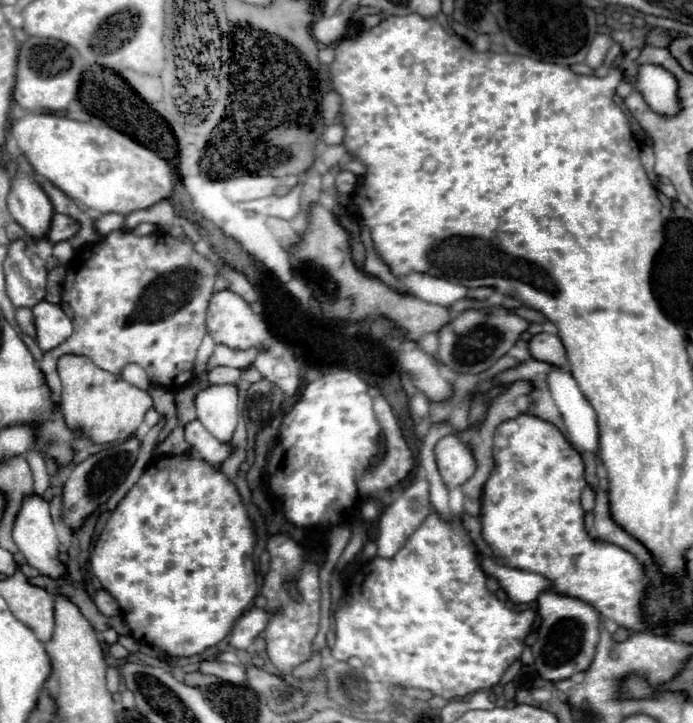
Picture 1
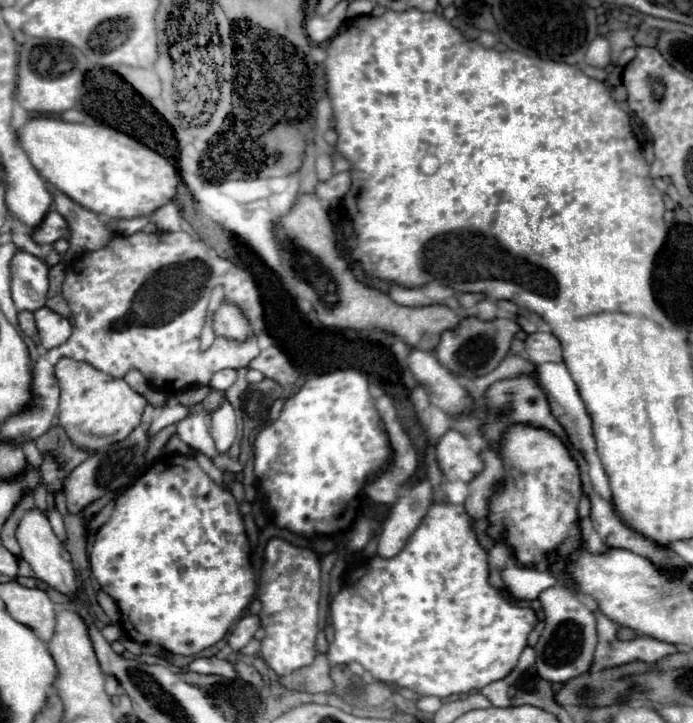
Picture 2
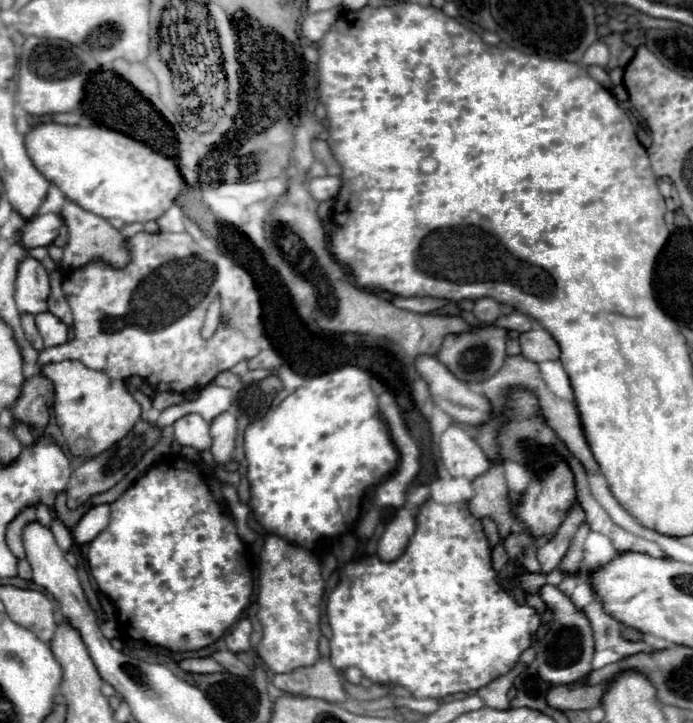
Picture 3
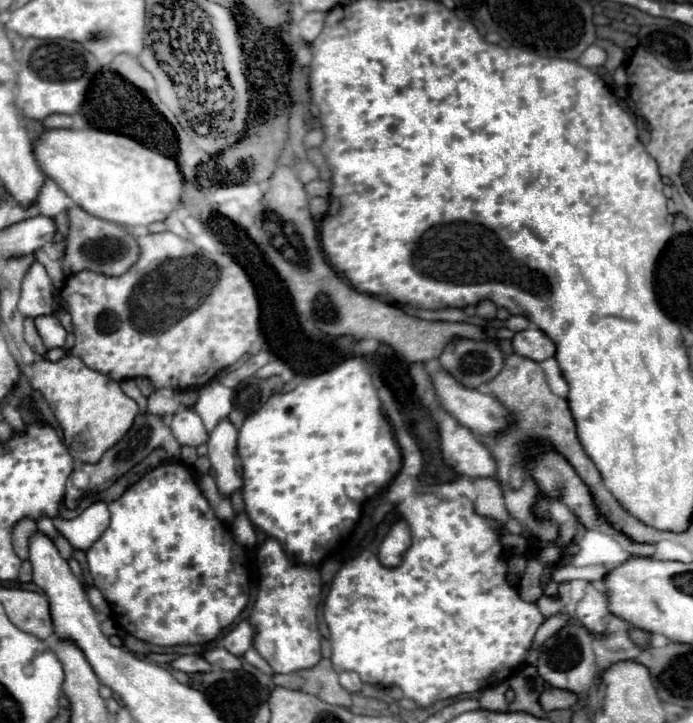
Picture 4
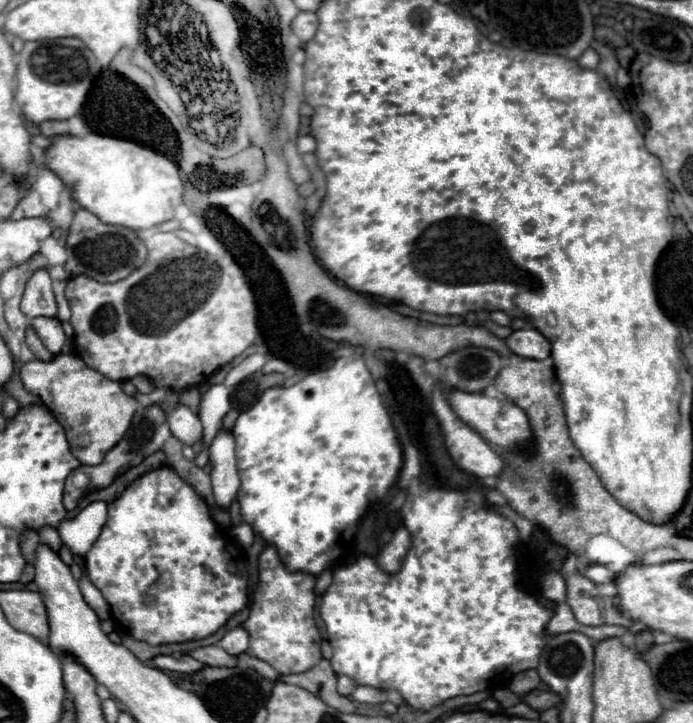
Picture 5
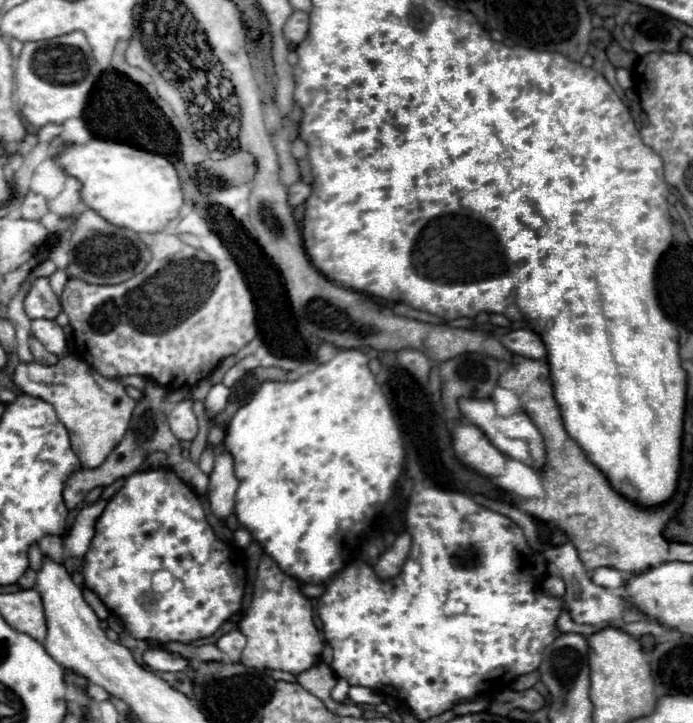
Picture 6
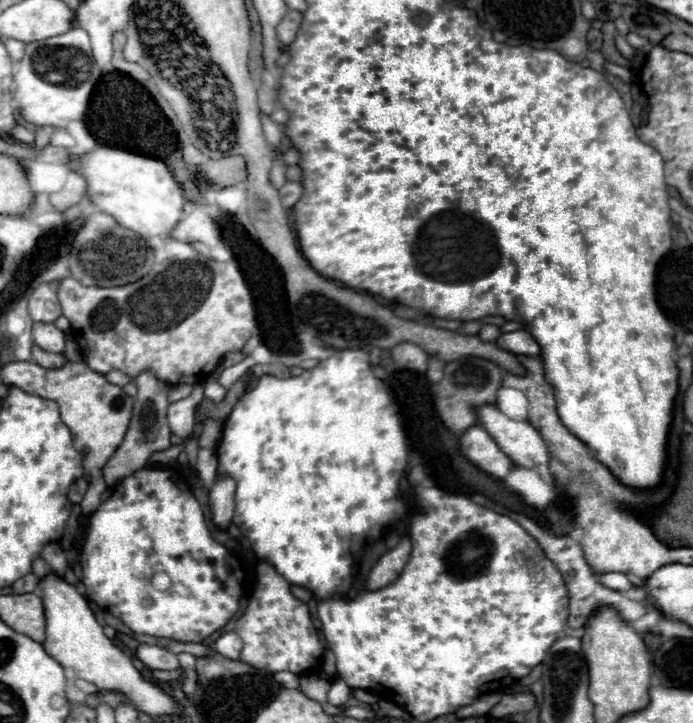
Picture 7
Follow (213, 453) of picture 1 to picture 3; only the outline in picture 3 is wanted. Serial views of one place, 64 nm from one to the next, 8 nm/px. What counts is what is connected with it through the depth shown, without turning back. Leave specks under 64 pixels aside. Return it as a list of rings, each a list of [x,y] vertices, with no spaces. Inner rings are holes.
[[[188,414],[174,422],[174,440],[180,446],[192,446],[198,452],[210,450],[212,438],[208,436],[208,422],[198,414]]]

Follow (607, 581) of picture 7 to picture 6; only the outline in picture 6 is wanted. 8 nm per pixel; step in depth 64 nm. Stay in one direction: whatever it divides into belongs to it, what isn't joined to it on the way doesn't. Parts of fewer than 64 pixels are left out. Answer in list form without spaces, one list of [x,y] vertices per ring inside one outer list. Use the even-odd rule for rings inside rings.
[[[596,568],[590,574],[590,578],[592,578],[592,582],[596,582],[598,586],[604,586],[604,588],[620,588],[624,584],[622,572],[616,568]]]

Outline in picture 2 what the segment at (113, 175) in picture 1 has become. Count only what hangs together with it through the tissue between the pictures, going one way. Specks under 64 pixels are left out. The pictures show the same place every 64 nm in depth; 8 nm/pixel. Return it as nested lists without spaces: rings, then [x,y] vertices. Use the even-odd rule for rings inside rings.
[[[30,118],[22,128],[16,130],[18,142],[22,150],[28,154],[32,166],[38,170],[38,174],[64,192],[68,198],[76,200],[80,206],[104,216],[104,218],[134,218],[134,216],[148,216],[166,202],[170,202],[176,194],[176,186],[180,182],[178,170],[160,154],[150,150],[148,146],[136,142],[134,138],[116,132],[110,126],[104,124],[76,124],[76,122],[64,122],[60,118]]]

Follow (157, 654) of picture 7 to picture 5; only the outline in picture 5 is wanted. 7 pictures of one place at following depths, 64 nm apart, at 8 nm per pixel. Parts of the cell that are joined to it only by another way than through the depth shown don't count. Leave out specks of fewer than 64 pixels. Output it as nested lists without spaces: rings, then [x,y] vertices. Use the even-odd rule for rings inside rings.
[[[182,654],[182,656],[156,656],[154,666],[158,666],[160,670],[172,670],[172,672],[182,672],[182,674],[192,674],[204,668],[202,662],[198,662],[196,658],[192,658],[190,654]]]

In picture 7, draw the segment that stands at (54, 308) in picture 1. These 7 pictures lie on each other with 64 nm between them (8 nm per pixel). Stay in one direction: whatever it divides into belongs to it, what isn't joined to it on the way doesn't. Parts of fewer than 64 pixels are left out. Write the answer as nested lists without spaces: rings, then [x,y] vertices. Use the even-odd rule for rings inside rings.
[[[36,322],[32,326],[32,338],[40,348],[46,352],[64,352],[64,332],[56,328],[56,324],[46,324],[46,322]]]

